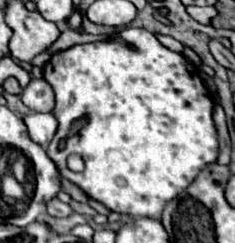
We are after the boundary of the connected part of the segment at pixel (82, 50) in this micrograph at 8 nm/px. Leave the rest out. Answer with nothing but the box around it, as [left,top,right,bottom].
[44,27,218,219]

